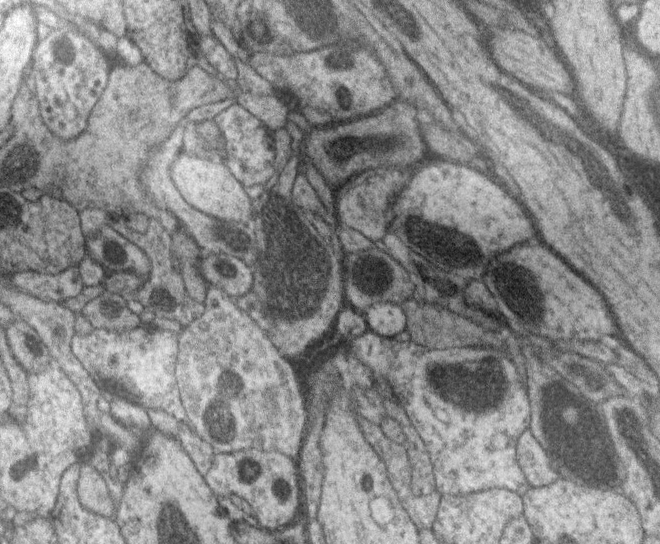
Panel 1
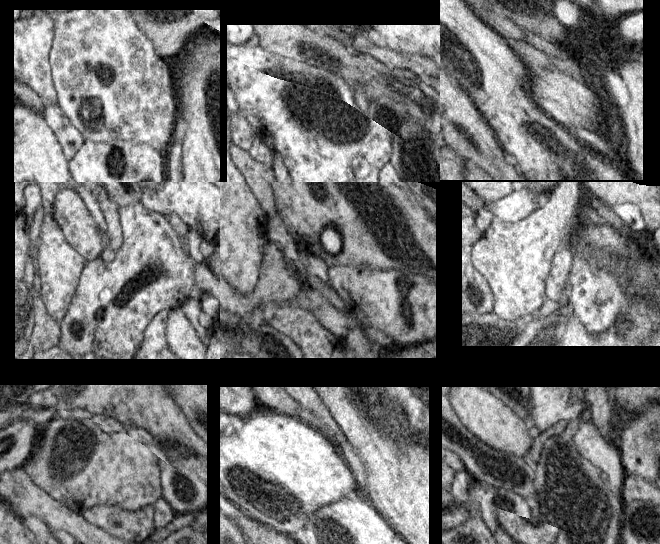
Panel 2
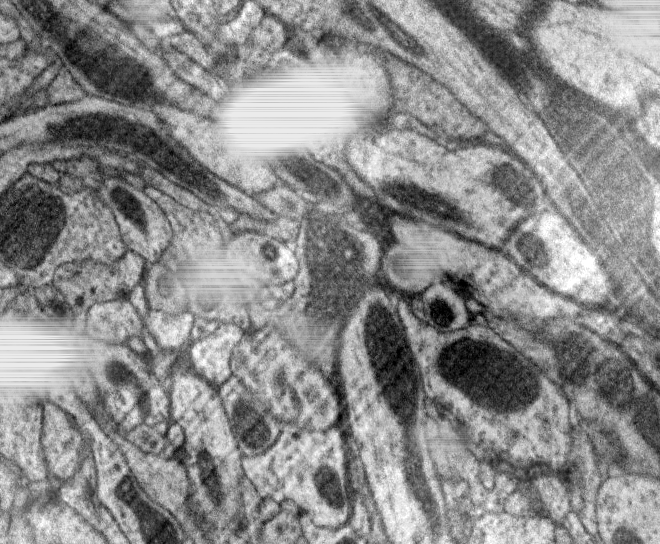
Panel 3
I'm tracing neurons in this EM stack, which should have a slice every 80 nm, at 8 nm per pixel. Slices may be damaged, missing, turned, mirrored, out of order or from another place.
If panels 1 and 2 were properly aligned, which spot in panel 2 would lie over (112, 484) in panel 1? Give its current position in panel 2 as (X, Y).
(200, 335)

